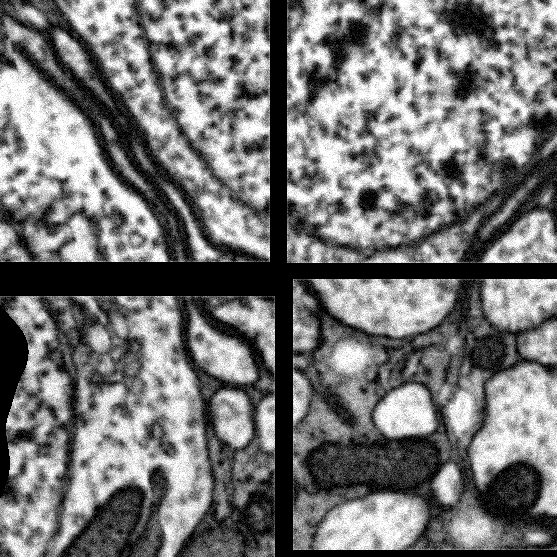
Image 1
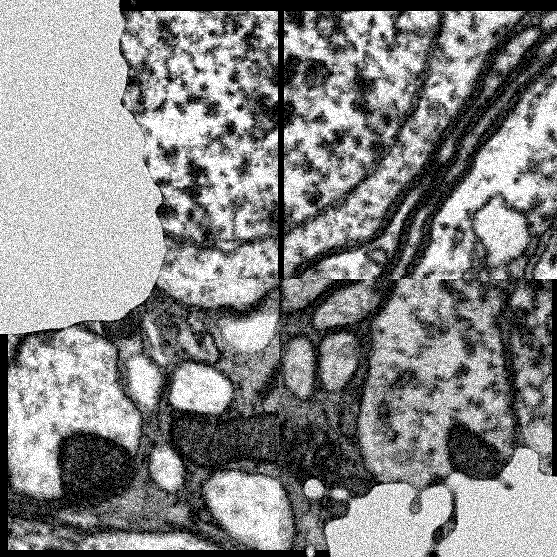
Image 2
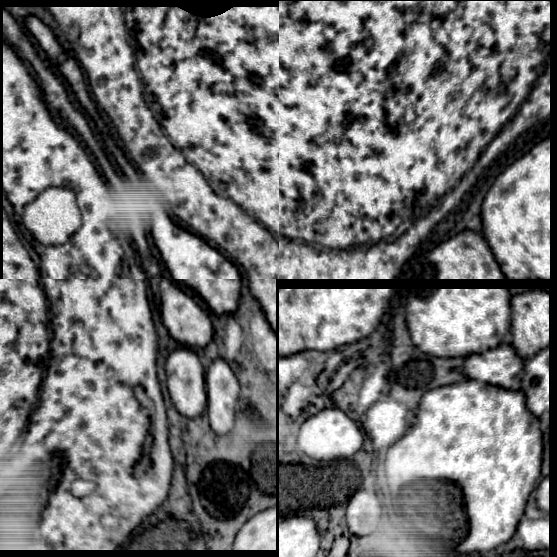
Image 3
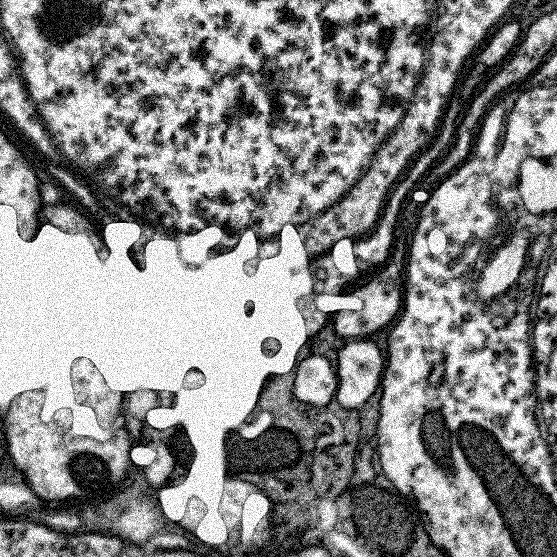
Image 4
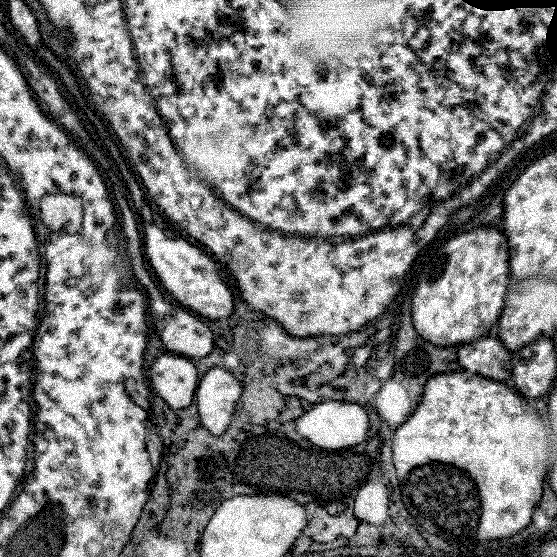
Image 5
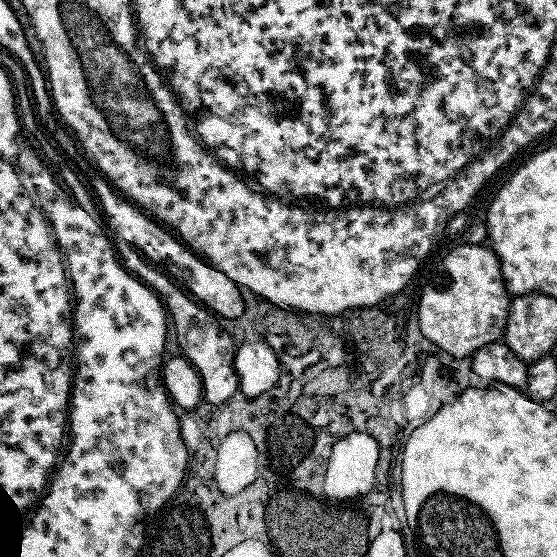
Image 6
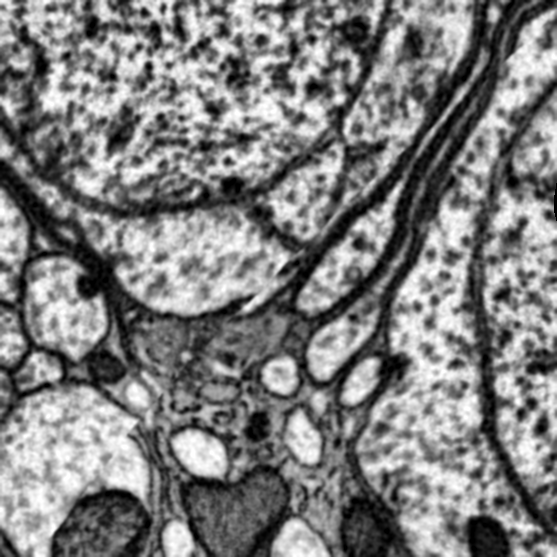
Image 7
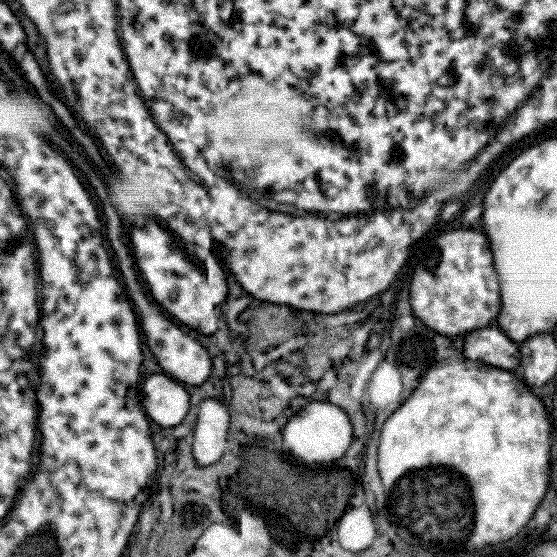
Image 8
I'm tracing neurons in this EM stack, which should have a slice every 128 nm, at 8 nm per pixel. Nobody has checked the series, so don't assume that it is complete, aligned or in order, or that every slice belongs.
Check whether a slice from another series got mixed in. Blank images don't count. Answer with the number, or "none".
none

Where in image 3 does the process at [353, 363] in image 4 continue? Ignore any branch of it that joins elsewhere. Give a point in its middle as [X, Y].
[186, 381]

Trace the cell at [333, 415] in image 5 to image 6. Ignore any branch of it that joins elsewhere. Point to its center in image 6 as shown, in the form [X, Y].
[351, 475]

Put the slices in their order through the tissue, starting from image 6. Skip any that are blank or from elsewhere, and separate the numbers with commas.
6, 7, 8, 5, 3, 2, 1, 4

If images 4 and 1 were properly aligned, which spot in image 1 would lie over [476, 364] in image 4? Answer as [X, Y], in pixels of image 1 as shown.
[123, 427]

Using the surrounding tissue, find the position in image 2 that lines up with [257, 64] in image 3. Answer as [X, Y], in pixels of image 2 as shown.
[292, 50]

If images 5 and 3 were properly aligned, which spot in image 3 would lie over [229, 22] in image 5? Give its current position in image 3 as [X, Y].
[226, 33]

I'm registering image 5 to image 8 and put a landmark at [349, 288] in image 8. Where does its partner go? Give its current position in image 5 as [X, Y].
[347, 311]

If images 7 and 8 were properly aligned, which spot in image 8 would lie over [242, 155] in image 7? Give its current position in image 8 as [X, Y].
[290, 161]

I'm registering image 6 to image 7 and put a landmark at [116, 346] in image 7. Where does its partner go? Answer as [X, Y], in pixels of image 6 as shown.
[414, 339]

